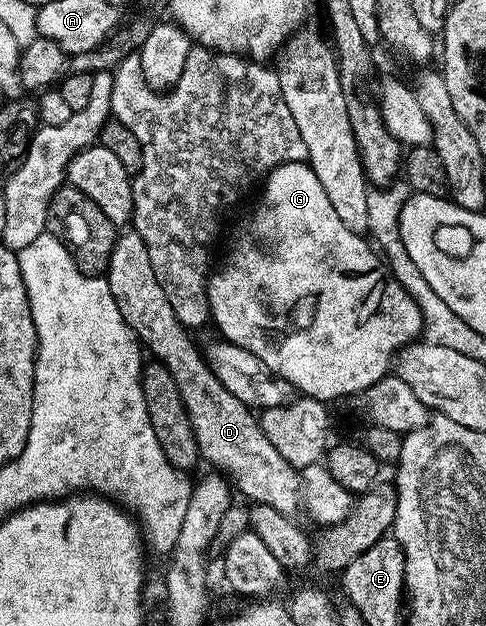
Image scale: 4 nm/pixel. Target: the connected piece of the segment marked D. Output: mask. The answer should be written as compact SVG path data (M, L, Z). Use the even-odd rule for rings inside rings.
M125 231L118 235L115 246L111 250L107 269L109 289L115 298L115 306L119 306L119 314L123 314L127 326L137 335L144 351L148 355L150 352L153 355L150 357L156 363L165 364L167 370L171 370L171 378L175 378L175 386L179 386L179 398L183 398L183 406L191 418L191 430L195 434L200 459L204 463L206 460L207 463L214 464L217 467L214 469L224 474L230 485L236 491L238 488L249 499L245 499L246 501L271 506L279 510L279 514L296 517L303 508L301 477L298 469L293 468L291 462L287 462L287 458L283 458L283 454L279 454L279 450L271 446L271 442L267 442L267 434L263 434L258 417L251 409L243 402L239 402L239 398L235 398L235 394L231 394L231 390L227 390L227 386L219 382L219 378L215 378L215 374L205 362L204 355L199 348L197 352L196 346L193 345L193 340L189 337L192 335L182 326L179 318L175 318L175 310L171 310L171 302L167 302L167 294L163 294L163 286L159 286L159 278L155 278L155 269L151 266L151 258L147 254L147 246L143 238L139 238L139 234L135 231Z

